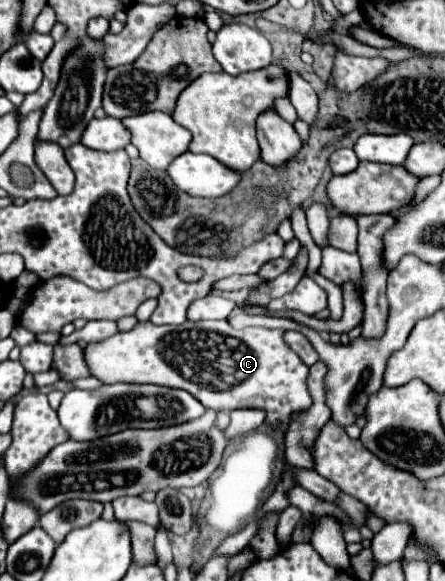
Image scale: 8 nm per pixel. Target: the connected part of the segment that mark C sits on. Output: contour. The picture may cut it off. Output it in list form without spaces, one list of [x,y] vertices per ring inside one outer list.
[[[222,319],[222,321],[186,321],[182,325],[154,325],[154,323],[146,321],[146,323],[138,323],[128,333],[116,333],[110,339],[104,339],[98,343],[88,343],[86,345],[86,363],[90,365],[90,371],[94,373],[94,377],[98,377],[102,383],[152,383],[152,385],[166,385],[172,389],[184,389],[184,391],[192,393],[206,409],[214,409],[214,411],[262,409],[266,413],[266,425],[272,429],[280,429],[282,433],[286,433],[294,413],[302,413],[302,411],[310,409],[310,405],[312,405],[312,397],[310,397],[310,391],[306,385],[308,375],[310,375],[310,367],[288,347],[288,343],[284,341],[284,329],[266,329],[266,327],[234,329],[226,319]]]

